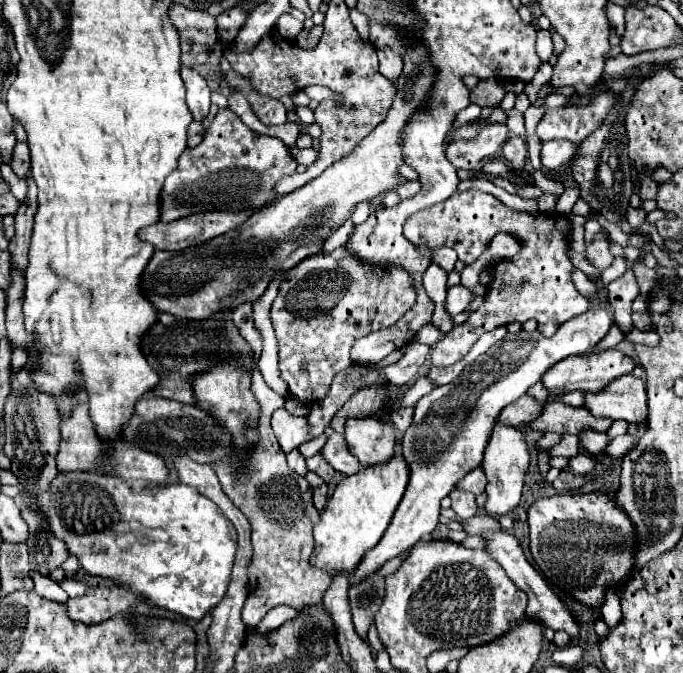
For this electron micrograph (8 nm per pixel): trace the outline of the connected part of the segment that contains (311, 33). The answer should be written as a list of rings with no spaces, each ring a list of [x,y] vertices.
[[[315,24],[315,26],[311,26],[311,28],[301,30],[301,32],[297,34],[295,42],[297,42],[297,46],[301,46],[301,48],[313,48],[313,46],[319,42],[321,34],[323,34],[323,26],[321,26],[321,24]]]

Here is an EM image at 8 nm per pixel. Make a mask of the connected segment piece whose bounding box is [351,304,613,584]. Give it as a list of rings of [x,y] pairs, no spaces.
[[[609,304],[601,306],[599,310],[587,310],[585,314],[567,320],[563,326],[559,326],[559,330],[551,336],[545,338],[543,334],[535,332],[517,332],[517,334],[507,334],[501,342],[493,344],[483,356],[479,356],[469,368],[463,370],[463,374],[459,378],[455,378],[455,382],[449,382],[447,386],[435,388],[433,392],[425,394],[417,406],[415,406],[415,416],[411,426],[407,428],[407,432],[401,438],[401,456],[407,460],[409,466],[409,484],[407,490],[403,494],[403,500],[399,502],[395,516],[383,536],[383,540],[365,554],[363,562],[357,566],[357,570],[351,574],[351,584],[359,584],[363,578],[367,578],[367,574],[373,574],[377,568],[381,568],[389,558],[401,554],[403,550],[409,550],[415,542],[419,542],[423,536],[431,534],[439,522],[439,510],[441,510],[441,500],[455,488],[455,484],[473,468],[477,468],[483,460],[483,450],[489,442],[491,436],[491,428],[495,426],[495,420],[499,416],[499,412],[515,402],[517,398],[521,398],[535,382],[541,380],[541,376],[559,360],[573,356],[573,354],[587,354],[595,348],[595,344],[609,332],[613,320],[613,310]]]

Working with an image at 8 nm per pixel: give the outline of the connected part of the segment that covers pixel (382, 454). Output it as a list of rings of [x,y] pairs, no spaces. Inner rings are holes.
[[[373,416],[349,418],[345,424],[345,440],[355,458],[363,466],[389,462],[395,448],[395,428]]]

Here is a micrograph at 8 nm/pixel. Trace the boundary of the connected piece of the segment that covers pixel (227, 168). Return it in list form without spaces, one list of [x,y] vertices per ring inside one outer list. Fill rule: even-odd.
[[[219,110],[213,124],[205,130],[203,142],[197,148],[187,148],[185,154],[179,158],[177,170],[165,178],[165,186],[161,192],[161,198],[163,198],[161,220],[173,222],[173,220],[179,220],[197,212],[205,212],[205,210],[259,208],[271,198],[273,186],[283,176],[293,174],[295,168],[297,168],[295,158],[289,154],[289,148],[279,138],[255,134],[251,128],[247,128],[241,122],[241,118],[233,110]]]

